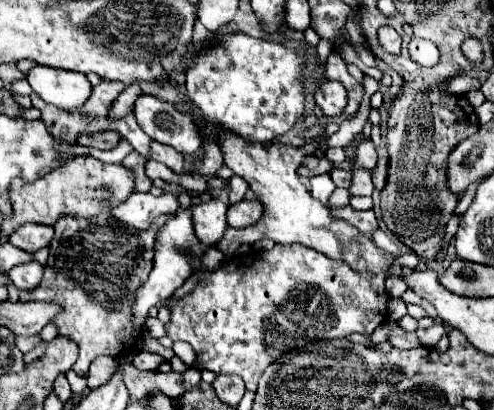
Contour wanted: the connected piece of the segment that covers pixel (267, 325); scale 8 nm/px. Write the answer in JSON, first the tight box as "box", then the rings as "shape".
{"box":[162,244,388,392],"shape":[[[276,244],[272,250],[240,254],[224,260],[222,266],[212,272],[202,270],[202,264],[196,260],[194,272],[198,272],[200,278],[190,294],[180,300],[170,298],[162,302],[162,306],[170,310],[166,332],[172,340],[184,340],[192,344],[206,370],[216,374],[240,374],[246,382],[246,388],[252,392],[256,392],[262,372],[288,350],[304,348],[320,340],[346,338],[354,332],[370,336],[376,326],[386,322],[388,316],[384,274],[364,274],[352,270],[348,264],[334,262],[332,258],[302,244]]]}

